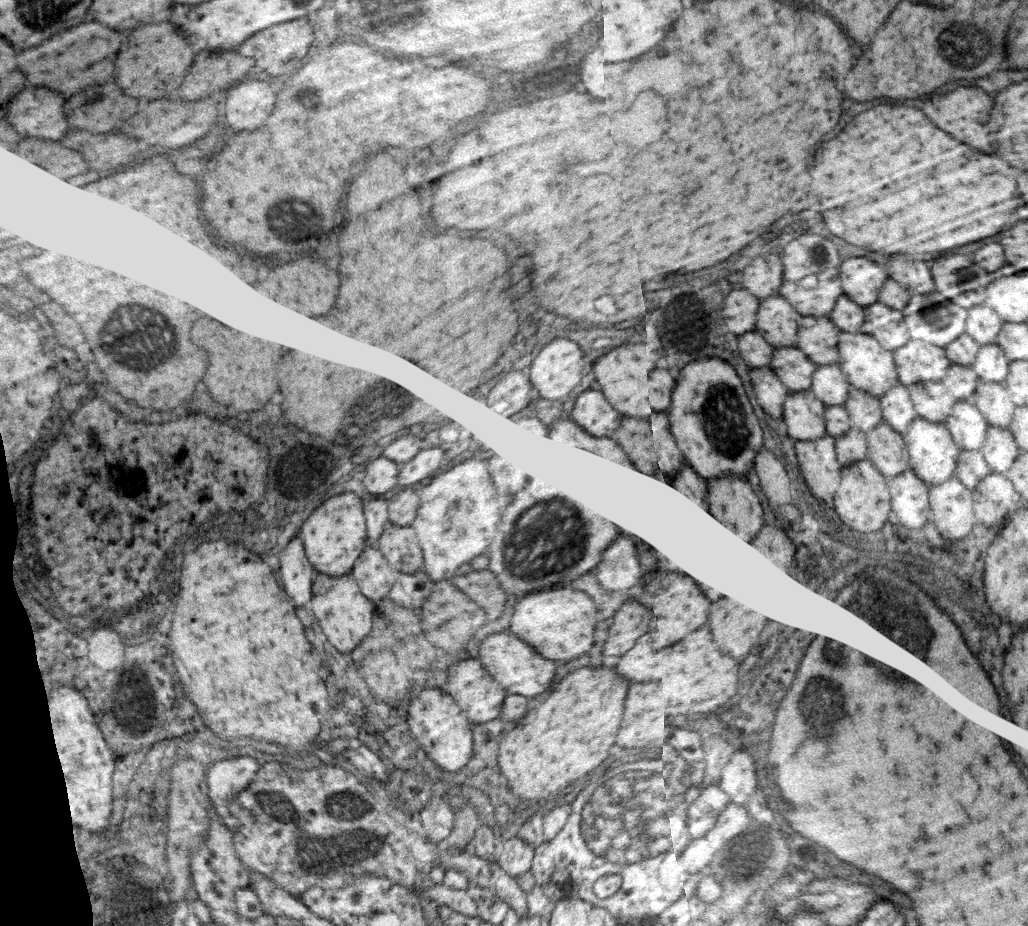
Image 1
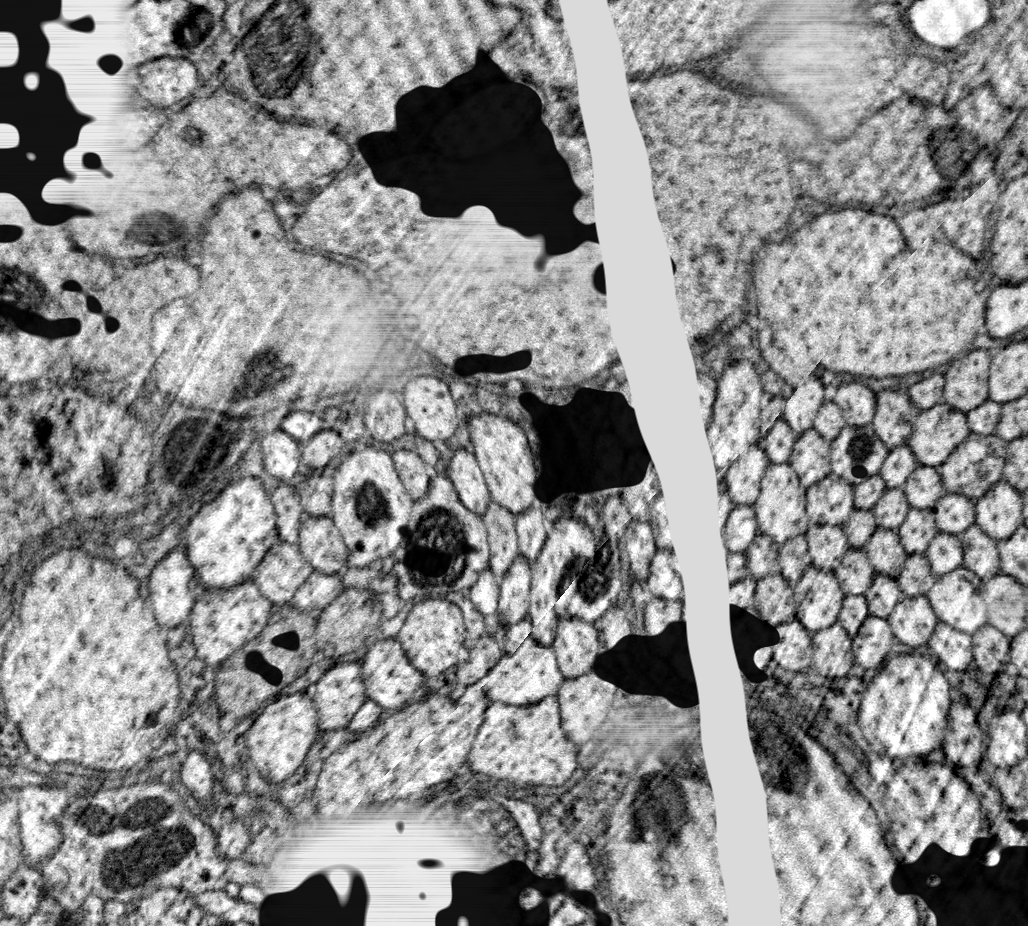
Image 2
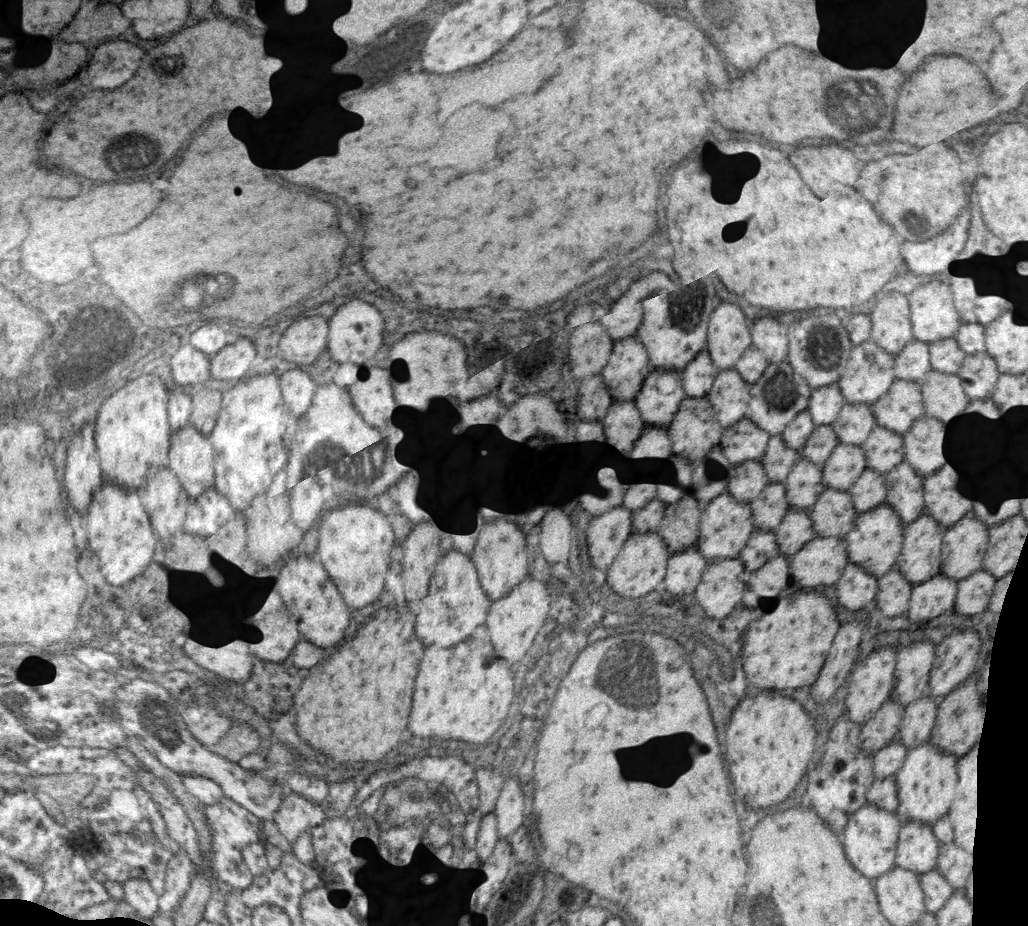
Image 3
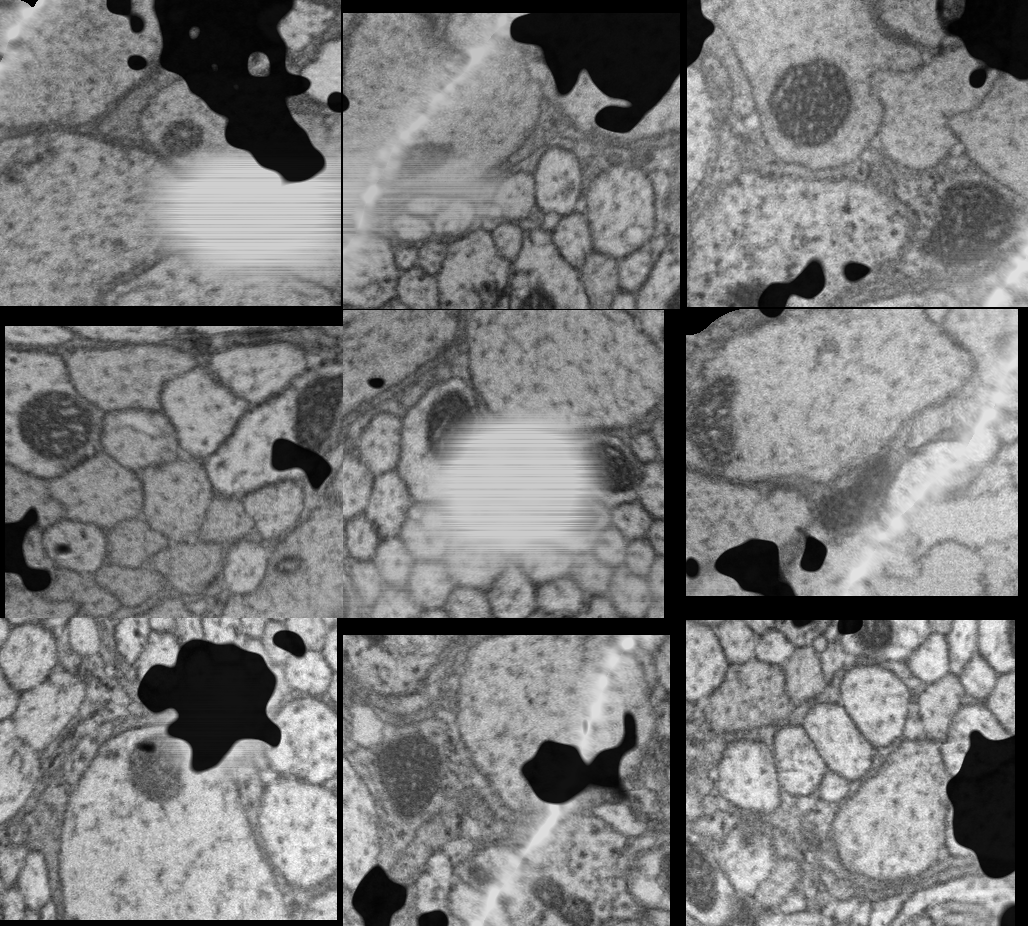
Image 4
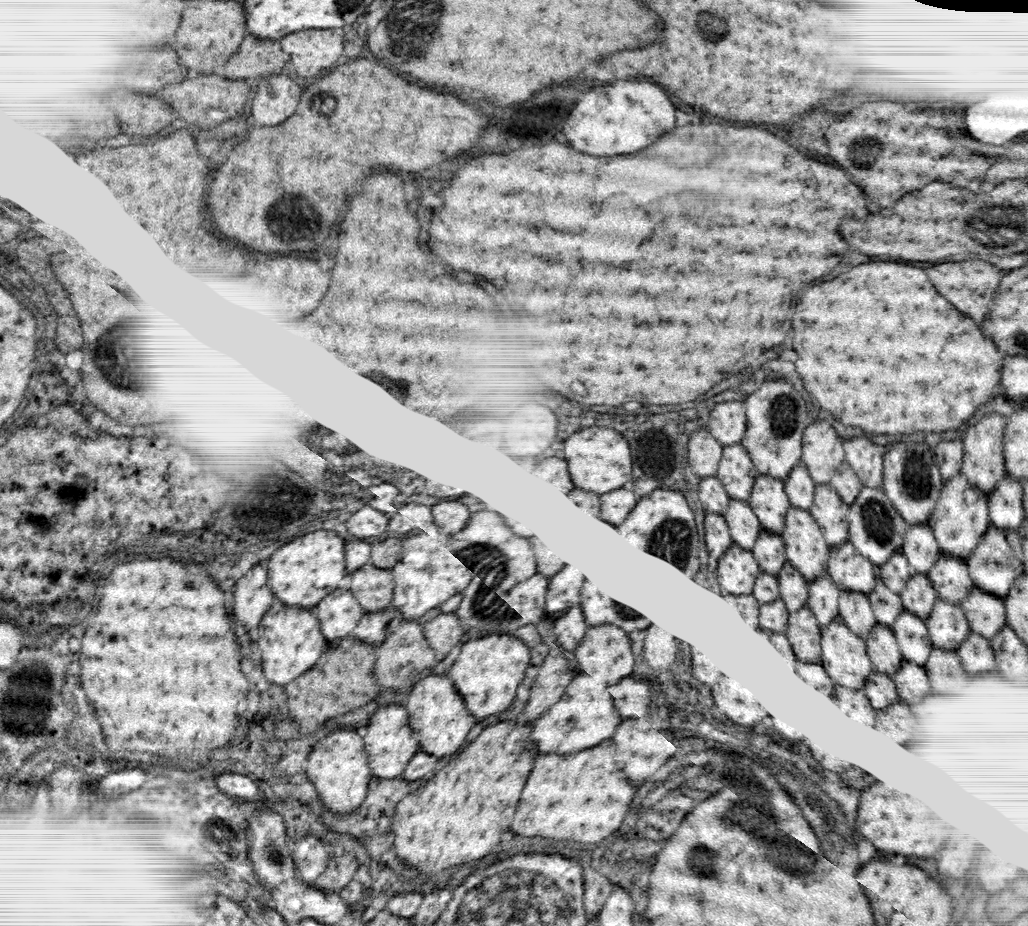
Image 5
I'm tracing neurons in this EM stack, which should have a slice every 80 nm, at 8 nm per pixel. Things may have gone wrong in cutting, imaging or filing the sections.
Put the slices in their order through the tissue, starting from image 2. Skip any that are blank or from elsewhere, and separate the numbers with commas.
2, 1, 5, 3, 4

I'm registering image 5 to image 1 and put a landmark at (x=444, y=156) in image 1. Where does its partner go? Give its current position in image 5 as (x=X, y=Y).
(x=434, y=190)

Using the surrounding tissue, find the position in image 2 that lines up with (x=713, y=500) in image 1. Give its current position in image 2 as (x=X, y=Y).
(x=559, y=627)

